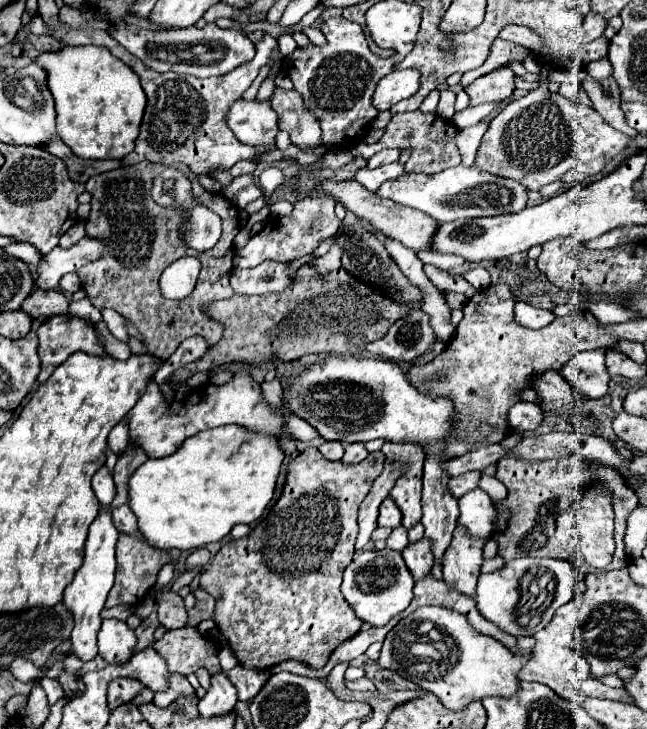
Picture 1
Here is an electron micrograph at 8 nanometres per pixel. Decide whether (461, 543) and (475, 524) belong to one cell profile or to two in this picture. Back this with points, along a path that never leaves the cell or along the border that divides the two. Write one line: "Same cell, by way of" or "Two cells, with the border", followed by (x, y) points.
Two cells, with the border (457, 527), (465, 529), (467, 535), (471, 537), (471, 539), (486, 540)

